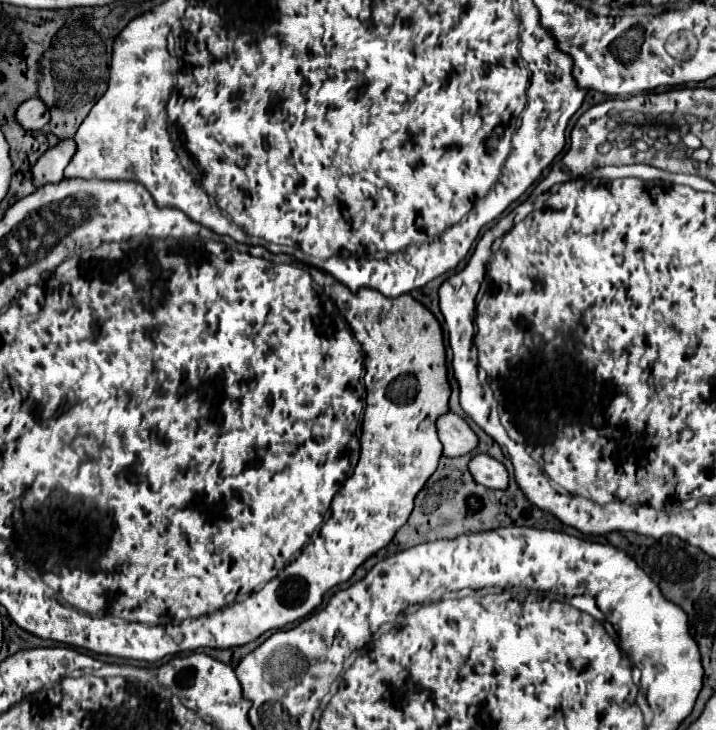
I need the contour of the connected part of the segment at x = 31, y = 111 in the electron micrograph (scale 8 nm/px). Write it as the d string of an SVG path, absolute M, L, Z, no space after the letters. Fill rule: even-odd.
M30 98L24 104L20 104L14 116L24 130L42 130L48 124L46 106L38 98Z

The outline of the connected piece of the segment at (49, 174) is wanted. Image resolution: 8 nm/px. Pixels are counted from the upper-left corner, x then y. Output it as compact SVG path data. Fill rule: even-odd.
M60 140L58 146L48 148L42 158L32 168L34 188L42 188L44 184L56 184L62 180L62 172L74 156L76 144L74 140Z

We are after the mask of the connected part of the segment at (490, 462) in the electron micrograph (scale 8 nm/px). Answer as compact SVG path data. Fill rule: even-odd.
M478 454L468 462L468 470L472 472L472 478L486 486L486 488L506 488L508 486L508 472L504 464L494 460L488 454Z

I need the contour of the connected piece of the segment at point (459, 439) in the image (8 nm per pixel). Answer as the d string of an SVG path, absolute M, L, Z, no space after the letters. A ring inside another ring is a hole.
M446 412L444 416L440 416L436 430L444 446L444 456L448 458L468 454L478 444L478 436L472 432L472 428L454 412Z

